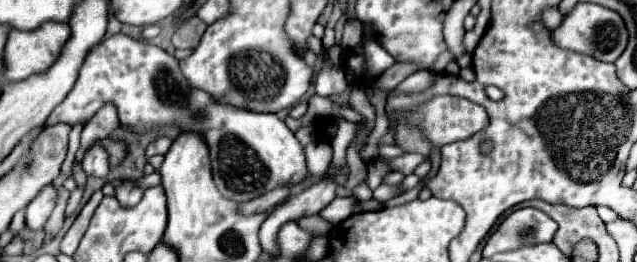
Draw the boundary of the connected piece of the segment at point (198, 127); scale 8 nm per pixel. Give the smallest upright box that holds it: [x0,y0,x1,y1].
[46,33,308,203]

